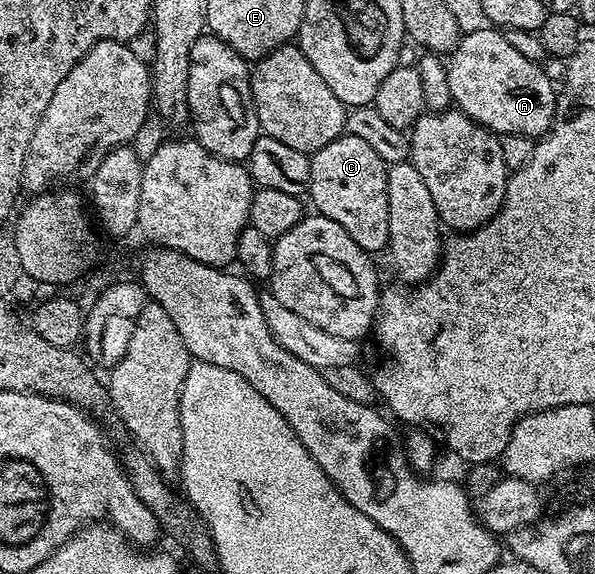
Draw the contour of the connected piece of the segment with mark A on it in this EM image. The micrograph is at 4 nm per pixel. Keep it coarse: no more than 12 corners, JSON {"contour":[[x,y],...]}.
{"contour":[[504,31],[447,56],[453,104],[498,134],[540,138],[558,89]]}

